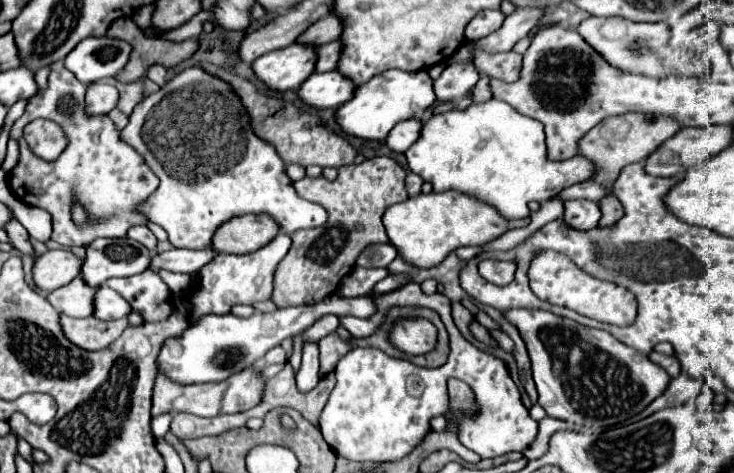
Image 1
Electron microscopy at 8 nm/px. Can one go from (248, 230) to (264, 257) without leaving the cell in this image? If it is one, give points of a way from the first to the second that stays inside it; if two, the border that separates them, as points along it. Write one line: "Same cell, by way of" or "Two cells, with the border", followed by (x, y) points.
Two cells, with the border (216, 253), (250, 254), (271, 242), (280, 233)

